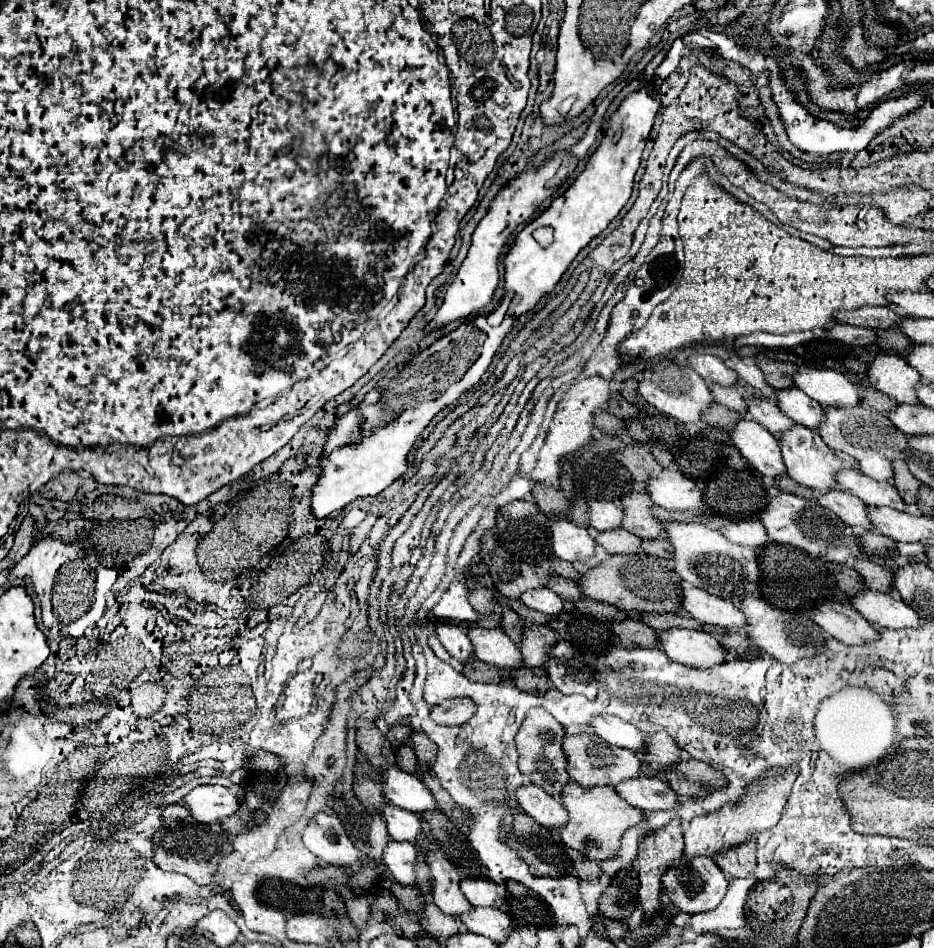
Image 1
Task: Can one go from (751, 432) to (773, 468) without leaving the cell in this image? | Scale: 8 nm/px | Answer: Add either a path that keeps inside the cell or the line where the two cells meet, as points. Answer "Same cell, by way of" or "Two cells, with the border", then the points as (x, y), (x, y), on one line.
Same cell, by way of (762, 450)

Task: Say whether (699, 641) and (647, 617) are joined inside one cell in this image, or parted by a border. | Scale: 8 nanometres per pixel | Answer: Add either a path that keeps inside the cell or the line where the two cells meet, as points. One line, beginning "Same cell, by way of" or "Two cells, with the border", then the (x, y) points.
Two cells, with the border (656, 631), (665, 631), (671, 628), (686, 628), (691, 630), (703, 629)

